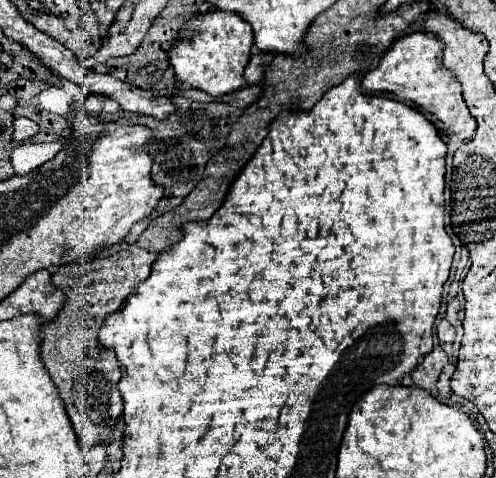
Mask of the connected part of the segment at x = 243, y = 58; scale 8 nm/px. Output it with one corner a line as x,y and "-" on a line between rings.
222,10
206,12
186,22
184,36
186,42
176,44
170,56
170,64
180,82
186,82
192,88
204,90
212,96
224,96
246,86
244,68
254,46
254,34
248,22
244,22
238,14
228,14

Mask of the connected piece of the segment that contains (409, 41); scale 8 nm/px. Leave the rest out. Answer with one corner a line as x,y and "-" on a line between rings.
412,32
393,44
376,67
364,76
364,90
368,94
388,92
398,96
398,100
410,100
424,112
434,114
450,132
454,132
462,140
472,140
476,122
468,112
468,106
462,98
460,82
454,72
444,68
442,64
444,42
430,32

